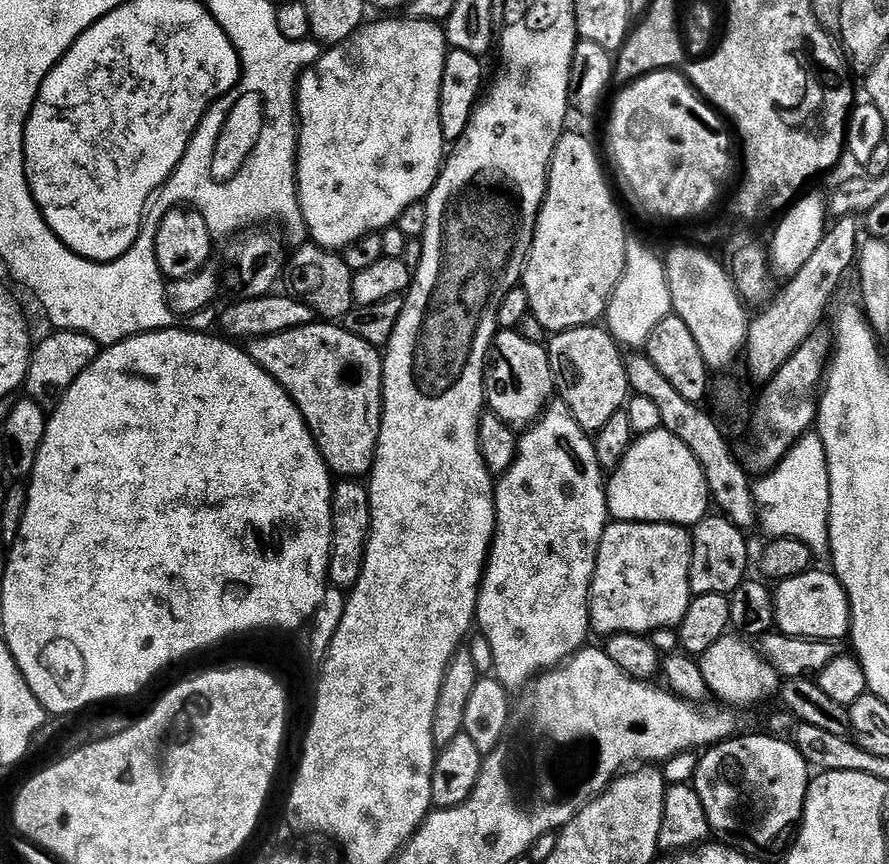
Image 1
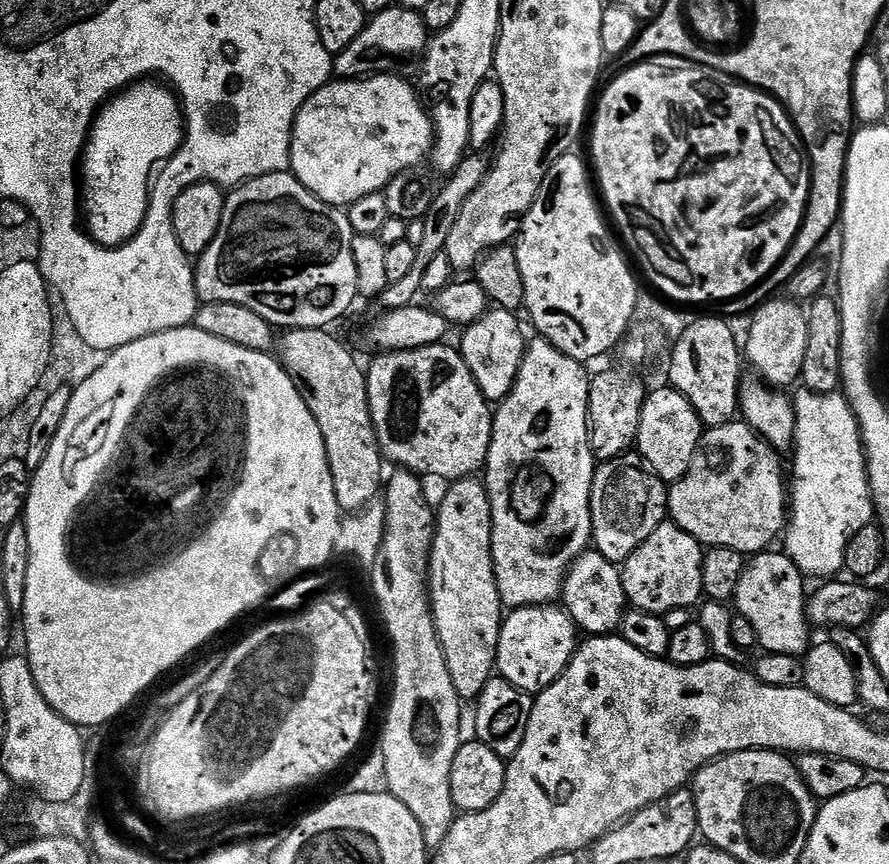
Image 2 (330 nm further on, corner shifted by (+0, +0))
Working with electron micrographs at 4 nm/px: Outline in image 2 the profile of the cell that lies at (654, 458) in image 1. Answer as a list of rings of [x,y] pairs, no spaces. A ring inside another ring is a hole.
[[[733,422],[724,424],[720,428],[708,428],[700,437],[700,445],[694,454],[694,458],[690,462],[690,468],[686,470],[686,474],[678,481],[675,481],[668,490],[668,516],[671,523],[676,524],[686,534],[690,534],[694,539],[708,548],[729,548],[730,550],[738,550],[745,554],[759,554],[769,547],[768,544],[772,539],[779,537],[785,531],[786,521],[790,516],[790,496],[786,491],[786,468],[780,465],[781,457],[776,449],[771,448],[761,436],[756,435],[756,431],[748,427],[743,422]]]

